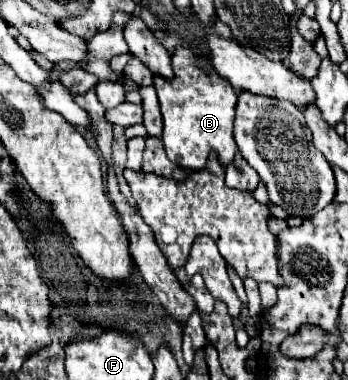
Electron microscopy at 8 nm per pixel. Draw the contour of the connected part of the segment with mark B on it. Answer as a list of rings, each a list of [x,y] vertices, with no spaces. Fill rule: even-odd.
[[[178,46],[172,54],[174,78],[168,80],[164,76],[154,76],[154,88],[158,96],[161,114],[164,116],[164,140],[166,154],[172,162],[184,166],[188,172],[202,170],[206,166],[208,154],[218,152],[222,166],[228,166],[238,148],[232,134],[234,124],[234,108],[236,108],[236,92],[222,76],[216,74],[214,66],[208,60],[198,60],[194,52],[186,46]],[[192,92],[194,100],[192,102]]]

